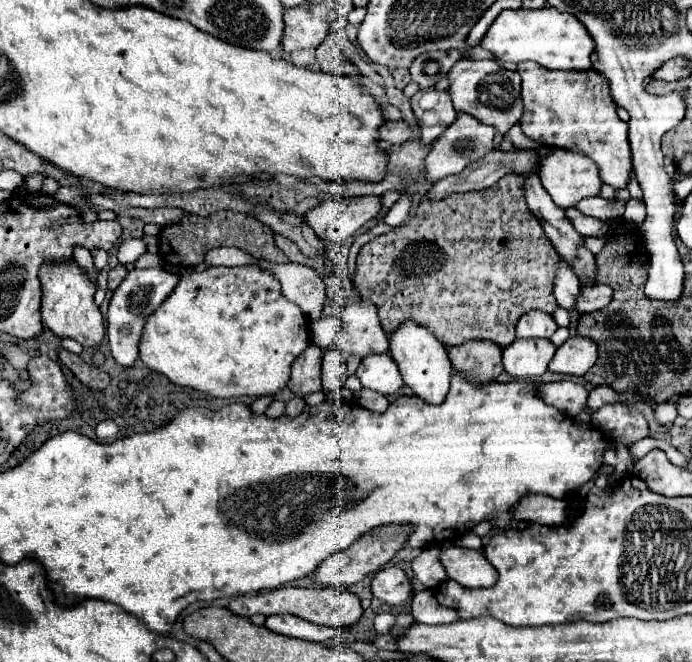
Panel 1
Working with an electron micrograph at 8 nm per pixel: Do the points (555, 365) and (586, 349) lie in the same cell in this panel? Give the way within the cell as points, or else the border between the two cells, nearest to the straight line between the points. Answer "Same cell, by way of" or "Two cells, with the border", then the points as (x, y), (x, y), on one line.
Same cell, by way of (561, 365)

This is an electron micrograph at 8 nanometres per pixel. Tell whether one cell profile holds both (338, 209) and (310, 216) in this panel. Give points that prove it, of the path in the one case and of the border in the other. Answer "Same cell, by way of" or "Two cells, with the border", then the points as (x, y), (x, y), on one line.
Same cell, by way of (324, 217)

